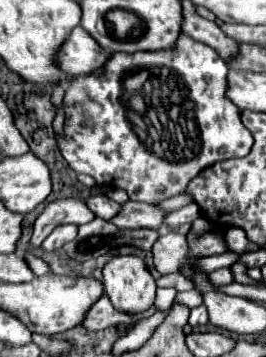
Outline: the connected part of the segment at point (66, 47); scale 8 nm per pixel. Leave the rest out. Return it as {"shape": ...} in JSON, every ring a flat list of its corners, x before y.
{"shape":[[78,25,74,27,58,53,58,67,68,75,86,75,104,65,110,55]]}

